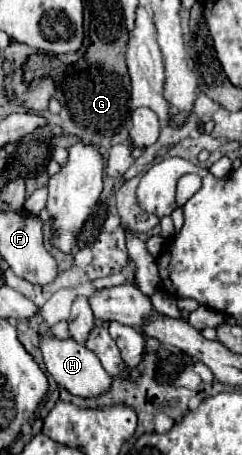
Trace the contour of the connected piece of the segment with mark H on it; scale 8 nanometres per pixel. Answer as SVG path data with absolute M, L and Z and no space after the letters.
M50 336L50 338L42 338L40 350L46 362L46 370L52 374L56 384L66 388L70 394L80 396L80 398L96 398L110 390L112 376L102 368L98 356L92 350L88 350L84 344L78 344L72 338L60 340L60 338Z

